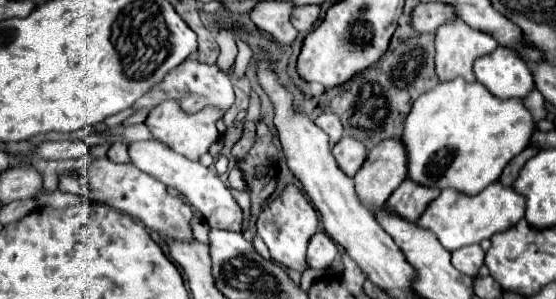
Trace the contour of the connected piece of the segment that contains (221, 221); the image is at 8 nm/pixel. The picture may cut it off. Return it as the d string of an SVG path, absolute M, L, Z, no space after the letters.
M149 140L149 142L133 142L129 146L129 156L133 160L133 164L147 172L149 176L161 180L165 186L175 188L181 192L181 196L187 200L187 204L195 206L207 220L207 224L211 228L221 228L221 230L231 230L231 232L243 232L243 210L239 208L239 204L235 202L235 198L231 196L231 190L219 180L219 176L215 172L211 172L209 168L201 166L199 162L187 160L185 156L169 150L165 144L157 142L157 140Z

